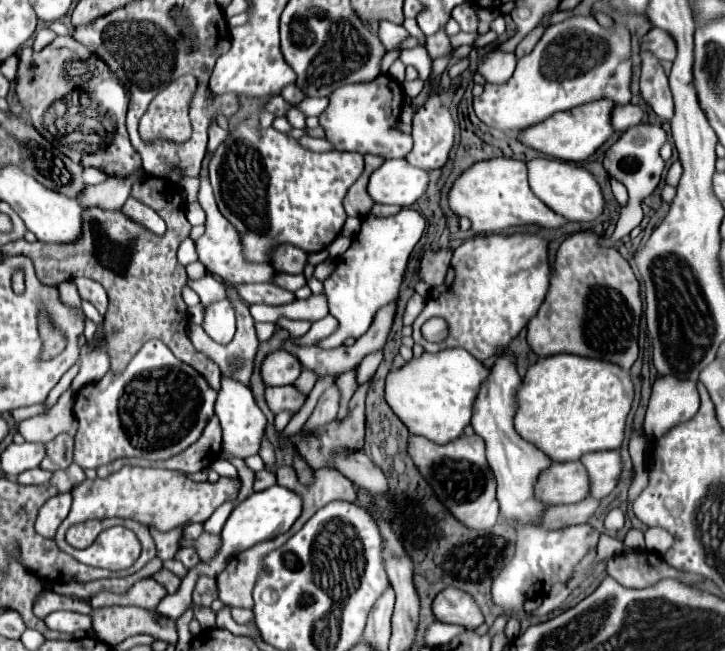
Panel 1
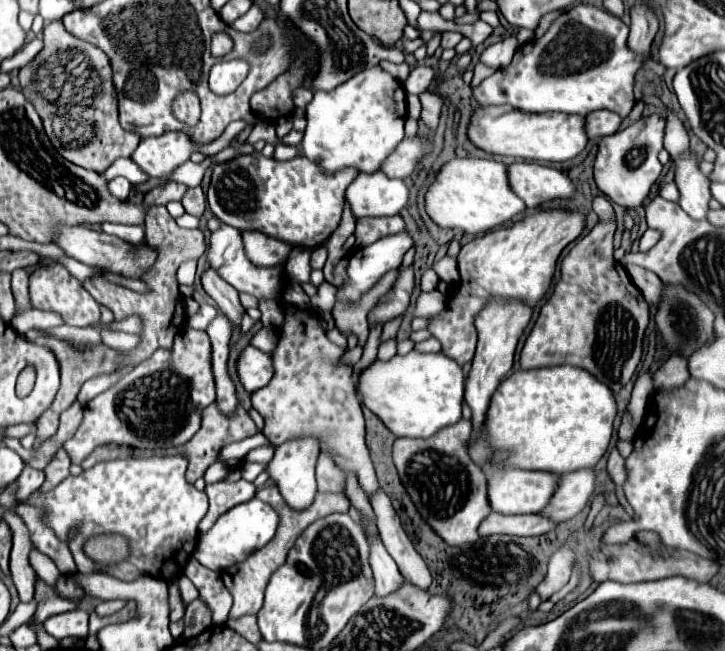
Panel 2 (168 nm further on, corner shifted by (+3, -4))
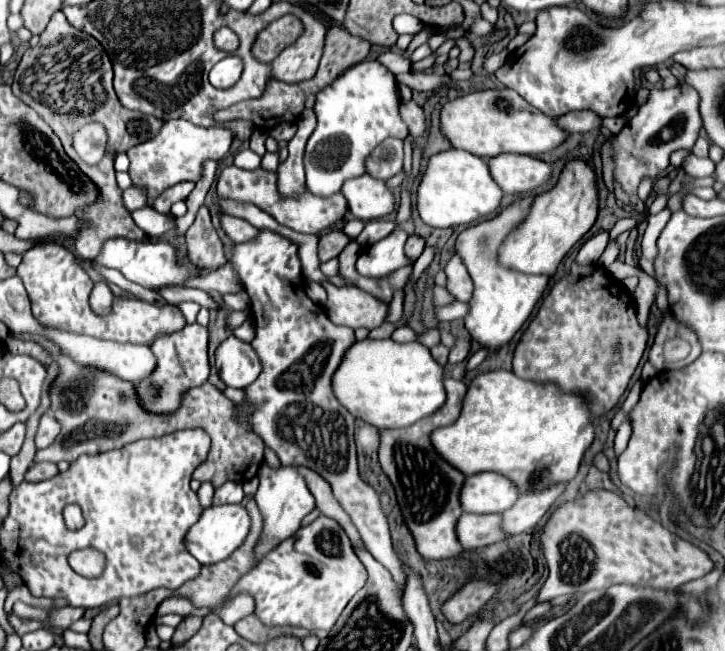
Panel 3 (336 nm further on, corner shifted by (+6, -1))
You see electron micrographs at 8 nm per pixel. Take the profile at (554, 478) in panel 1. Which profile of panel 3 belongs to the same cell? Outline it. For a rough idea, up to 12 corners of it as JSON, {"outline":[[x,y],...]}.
{"outline":[[496,472],[466,476],[462,510],[500,514],[516,486]]}

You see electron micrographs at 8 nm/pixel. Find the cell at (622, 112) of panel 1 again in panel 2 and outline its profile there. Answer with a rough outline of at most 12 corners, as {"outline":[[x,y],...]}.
{"outline":[[607,109],[587,115],[591,139],[617,133],[621,117]]}

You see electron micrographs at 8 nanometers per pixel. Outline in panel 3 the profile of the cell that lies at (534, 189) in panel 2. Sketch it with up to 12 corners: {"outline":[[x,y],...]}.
{"outline":[[524,154],[488,158],[506,194],[532,192],[550,164]]}

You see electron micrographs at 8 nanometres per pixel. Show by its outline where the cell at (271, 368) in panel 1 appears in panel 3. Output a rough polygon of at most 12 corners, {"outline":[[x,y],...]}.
{"outline":[[228,336],[216,348],[226,386],[246,388],[260,374],[248,342]]}

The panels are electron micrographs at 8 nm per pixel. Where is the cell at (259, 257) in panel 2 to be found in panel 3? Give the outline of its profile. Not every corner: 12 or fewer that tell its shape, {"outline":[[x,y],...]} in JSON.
{"outline":[[220,214],[220,226],[234,244],[258,234],[250,222]]}

